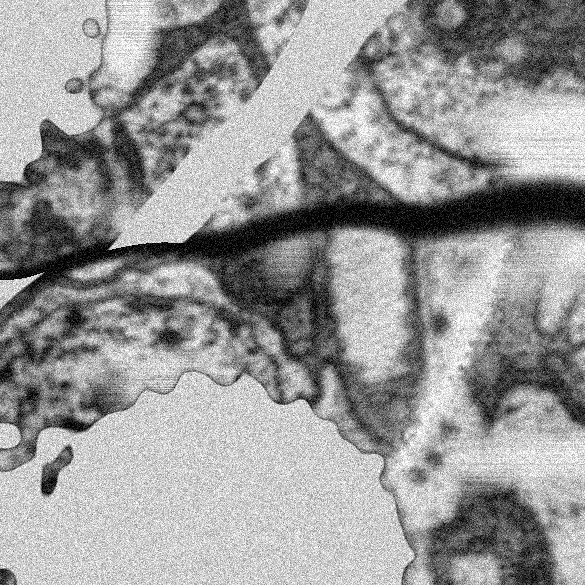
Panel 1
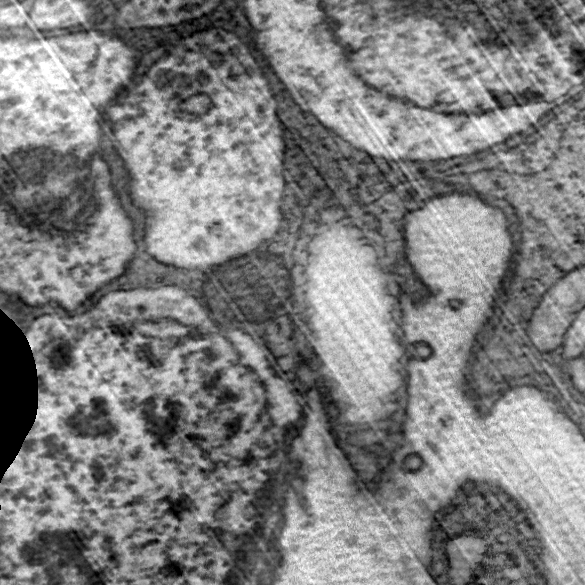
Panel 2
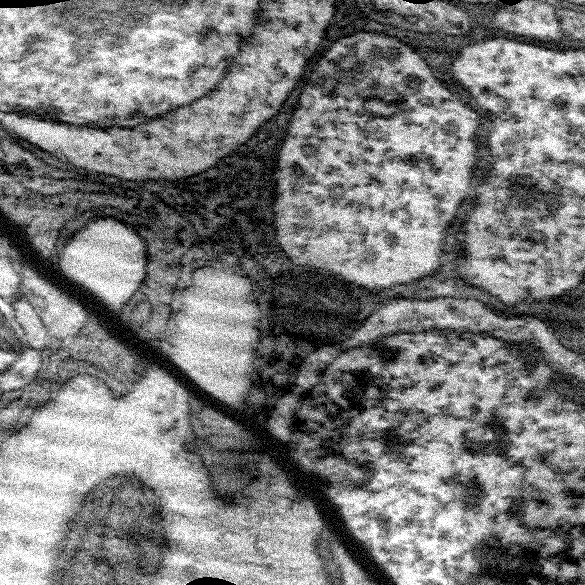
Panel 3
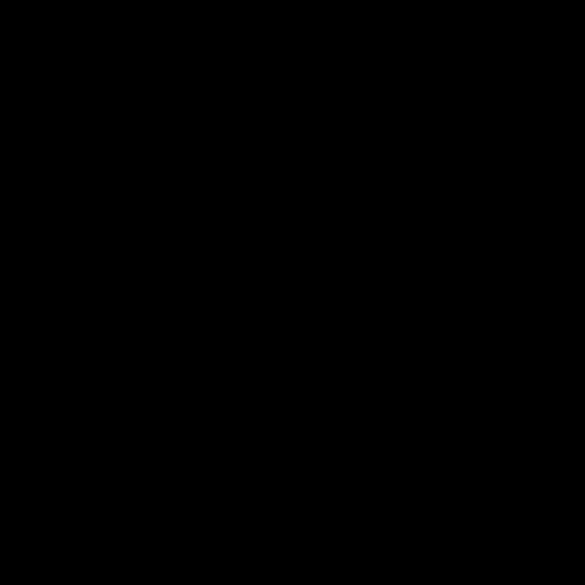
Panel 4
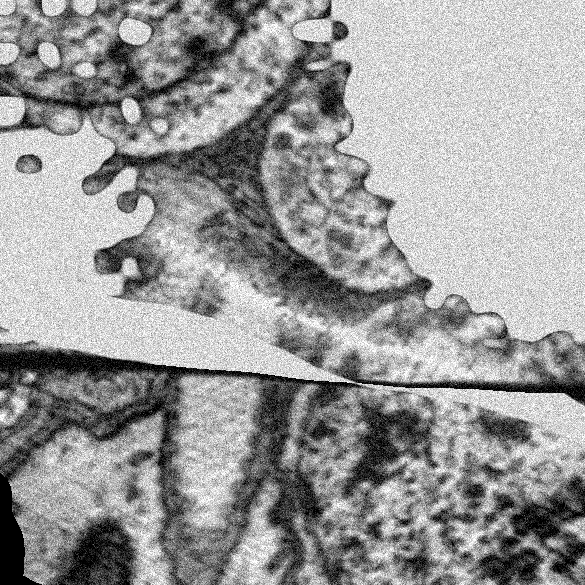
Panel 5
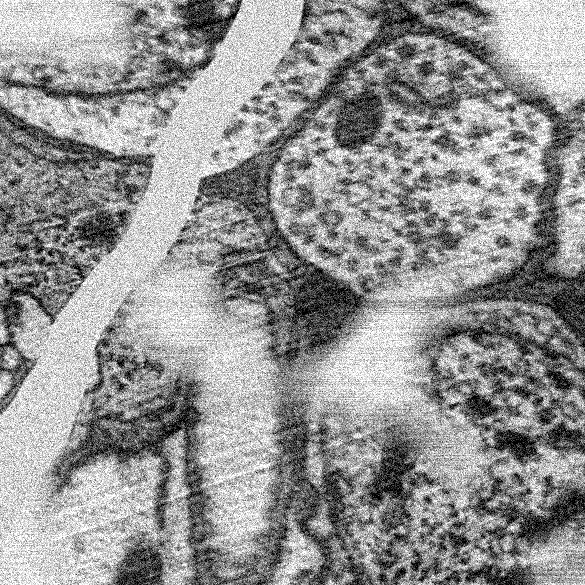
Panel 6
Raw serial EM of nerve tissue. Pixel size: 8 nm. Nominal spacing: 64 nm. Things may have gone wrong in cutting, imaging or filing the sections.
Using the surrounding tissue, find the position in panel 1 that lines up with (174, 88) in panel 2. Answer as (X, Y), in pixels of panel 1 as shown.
(177, 94)

